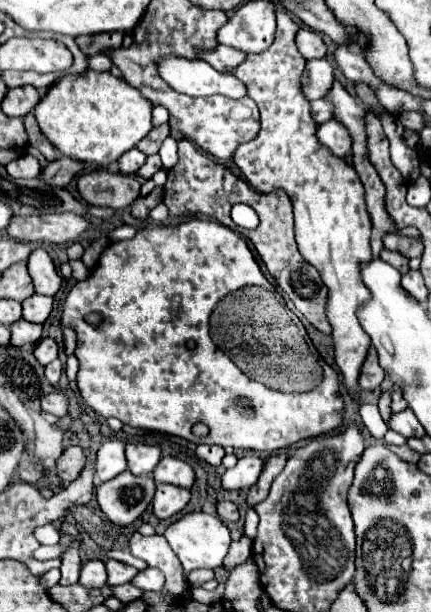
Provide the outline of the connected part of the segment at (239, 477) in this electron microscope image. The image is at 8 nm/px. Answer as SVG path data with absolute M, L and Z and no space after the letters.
M243 456L243 458L239 458L239 462L233 468L229 468L223 474L221 484L223 484L223 488L251 488L259 480L263 466L265 466L263 458Z

